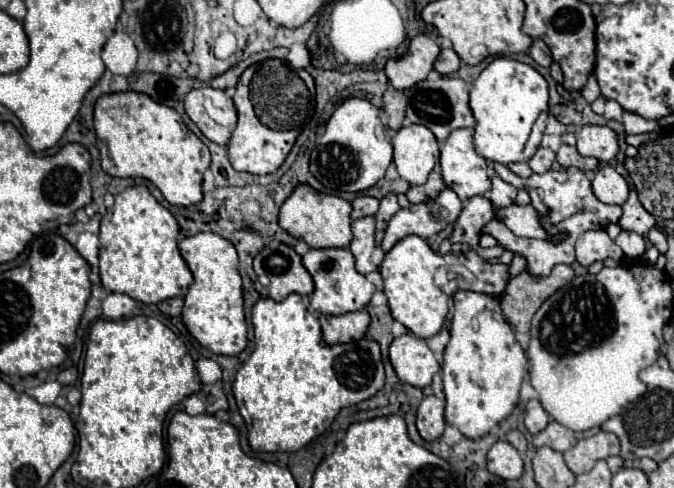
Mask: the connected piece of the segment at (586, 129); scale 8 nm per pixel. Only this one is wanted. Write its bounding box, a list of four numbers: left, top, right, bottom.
[576,125,618,163]

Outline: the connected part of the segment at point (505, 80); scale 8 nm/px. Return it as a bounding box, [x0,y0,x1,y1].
[470,57,548,163]

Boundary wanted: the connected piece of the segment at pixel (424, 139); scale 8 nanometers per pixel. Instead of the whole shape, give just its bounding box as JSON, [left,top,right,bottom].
[392,125,440,185]

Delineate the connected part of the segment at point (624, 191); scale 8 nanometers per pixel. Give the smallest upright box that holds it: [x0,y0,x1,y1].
[592,165,630,205]

